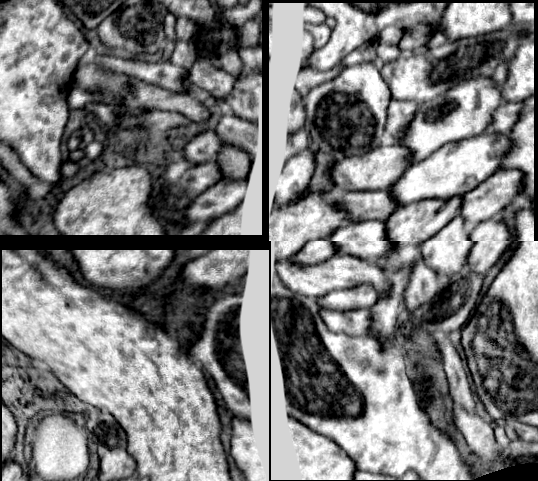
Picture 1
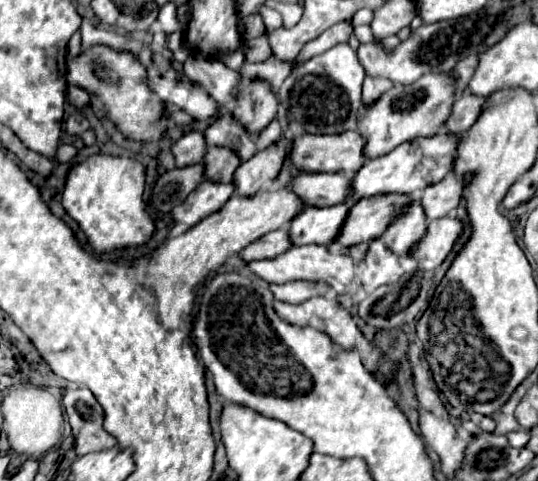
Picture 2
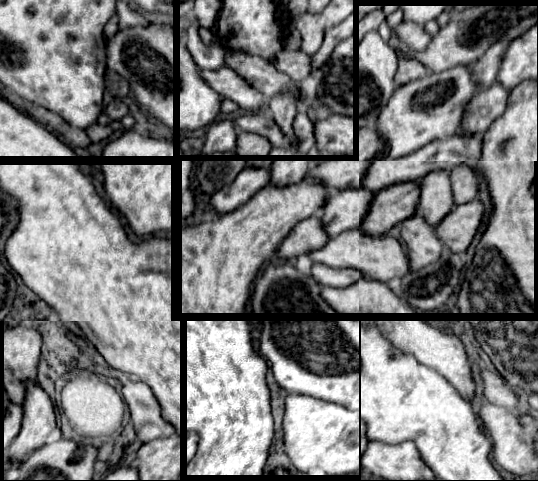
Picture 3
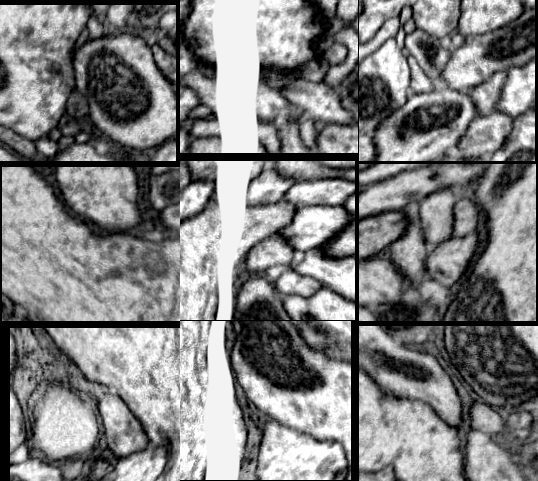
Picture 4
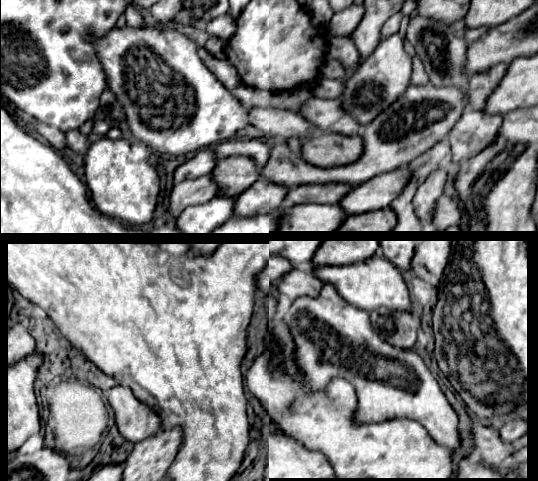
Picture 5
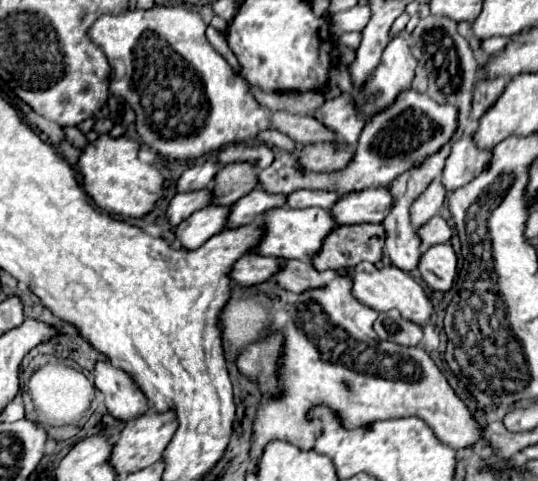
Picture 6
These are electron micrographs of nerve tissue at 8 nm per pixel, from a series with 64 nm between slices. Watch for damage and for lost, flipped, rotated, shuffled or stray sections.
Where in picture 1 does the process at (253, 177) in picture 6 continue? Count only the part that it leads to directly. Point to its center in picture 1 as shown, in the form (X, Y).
(235, 164)

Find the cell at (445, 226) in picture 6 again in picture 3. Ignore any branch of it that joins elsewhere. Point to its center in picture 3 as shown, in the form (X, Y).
(465, 181)

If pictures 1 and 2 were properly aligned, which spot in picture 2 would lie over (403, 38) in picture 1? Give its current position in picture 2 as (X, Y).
(377, 22)

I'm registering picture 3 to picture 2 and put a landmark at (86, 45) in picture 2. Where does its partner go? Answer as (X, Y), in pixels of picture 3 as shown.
(122, 33)

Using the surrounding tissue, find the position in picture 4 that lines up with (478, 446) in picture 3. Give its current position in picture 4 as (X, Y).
(452, 464)

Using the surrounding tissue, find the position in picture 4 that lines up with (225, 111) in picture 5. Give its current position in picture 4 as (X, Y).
(187, 95)

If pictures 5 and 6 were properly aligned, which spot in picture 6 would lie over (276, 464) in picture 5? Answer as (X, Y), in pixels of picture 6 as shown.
(279, 462)

